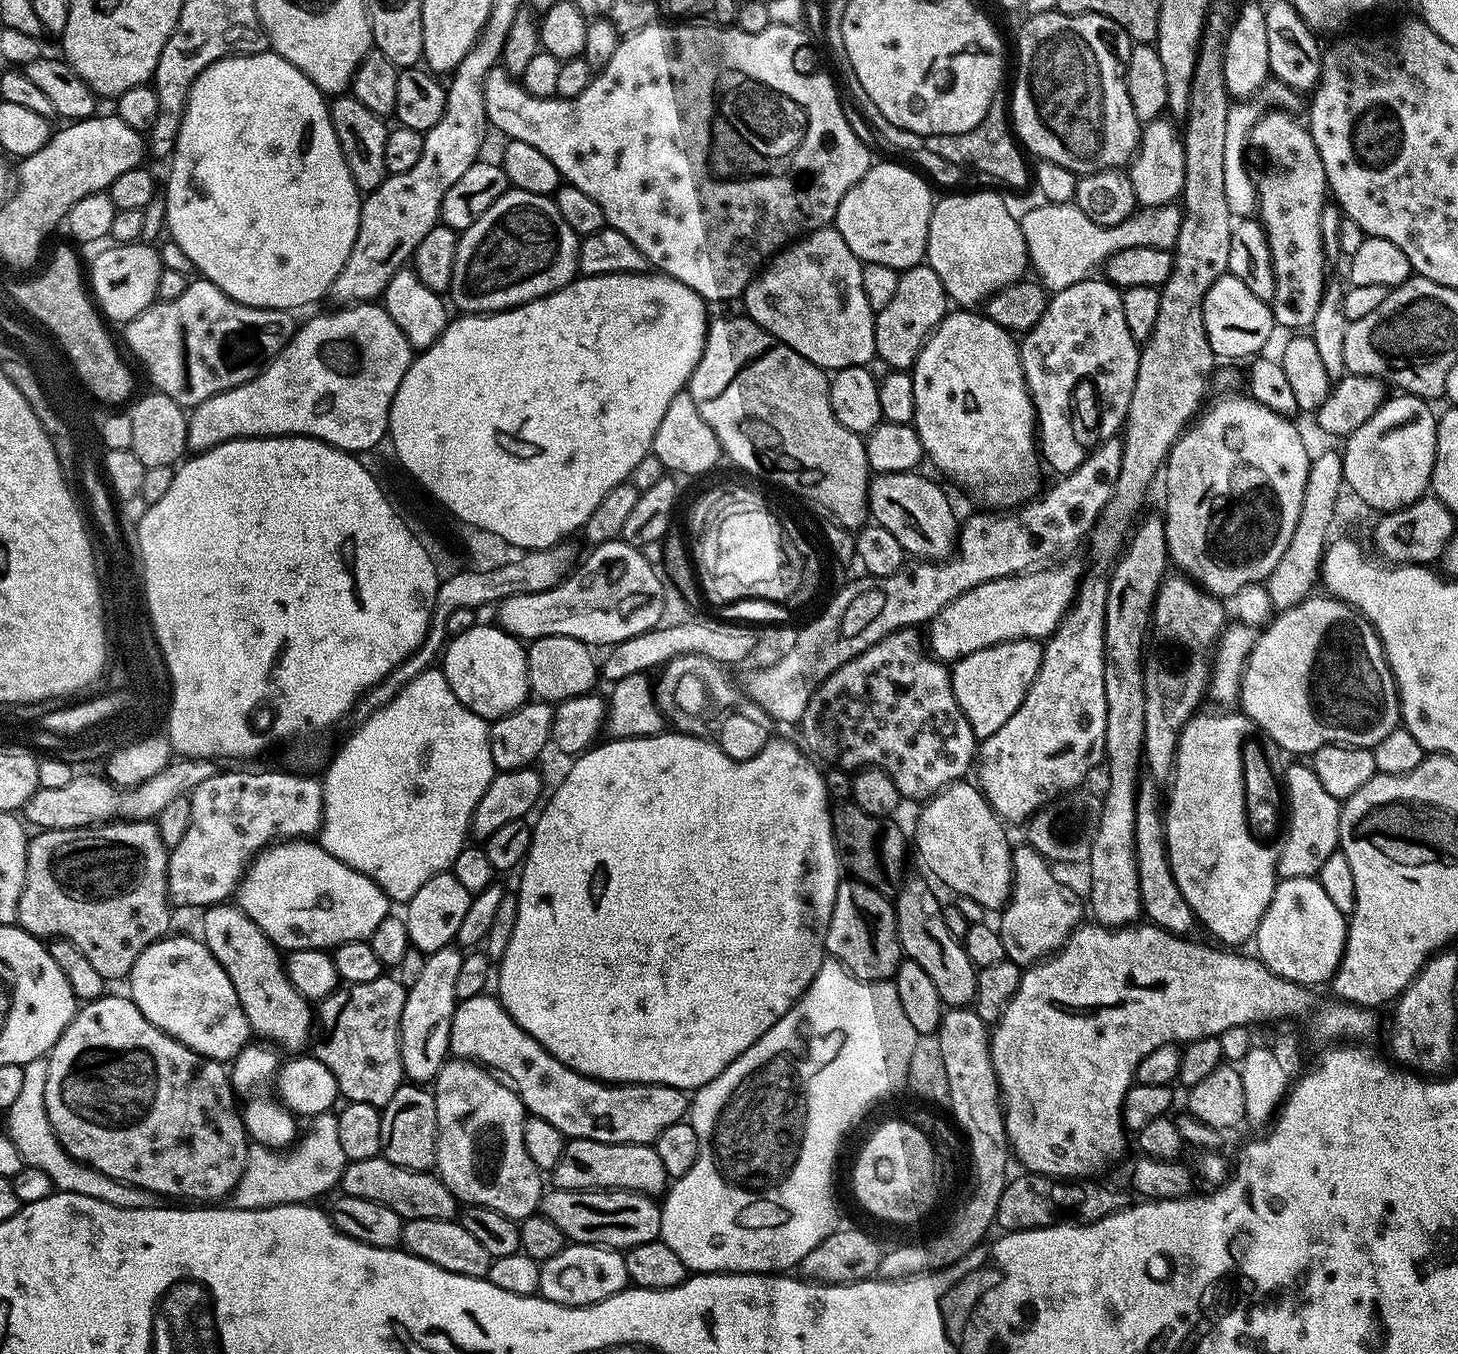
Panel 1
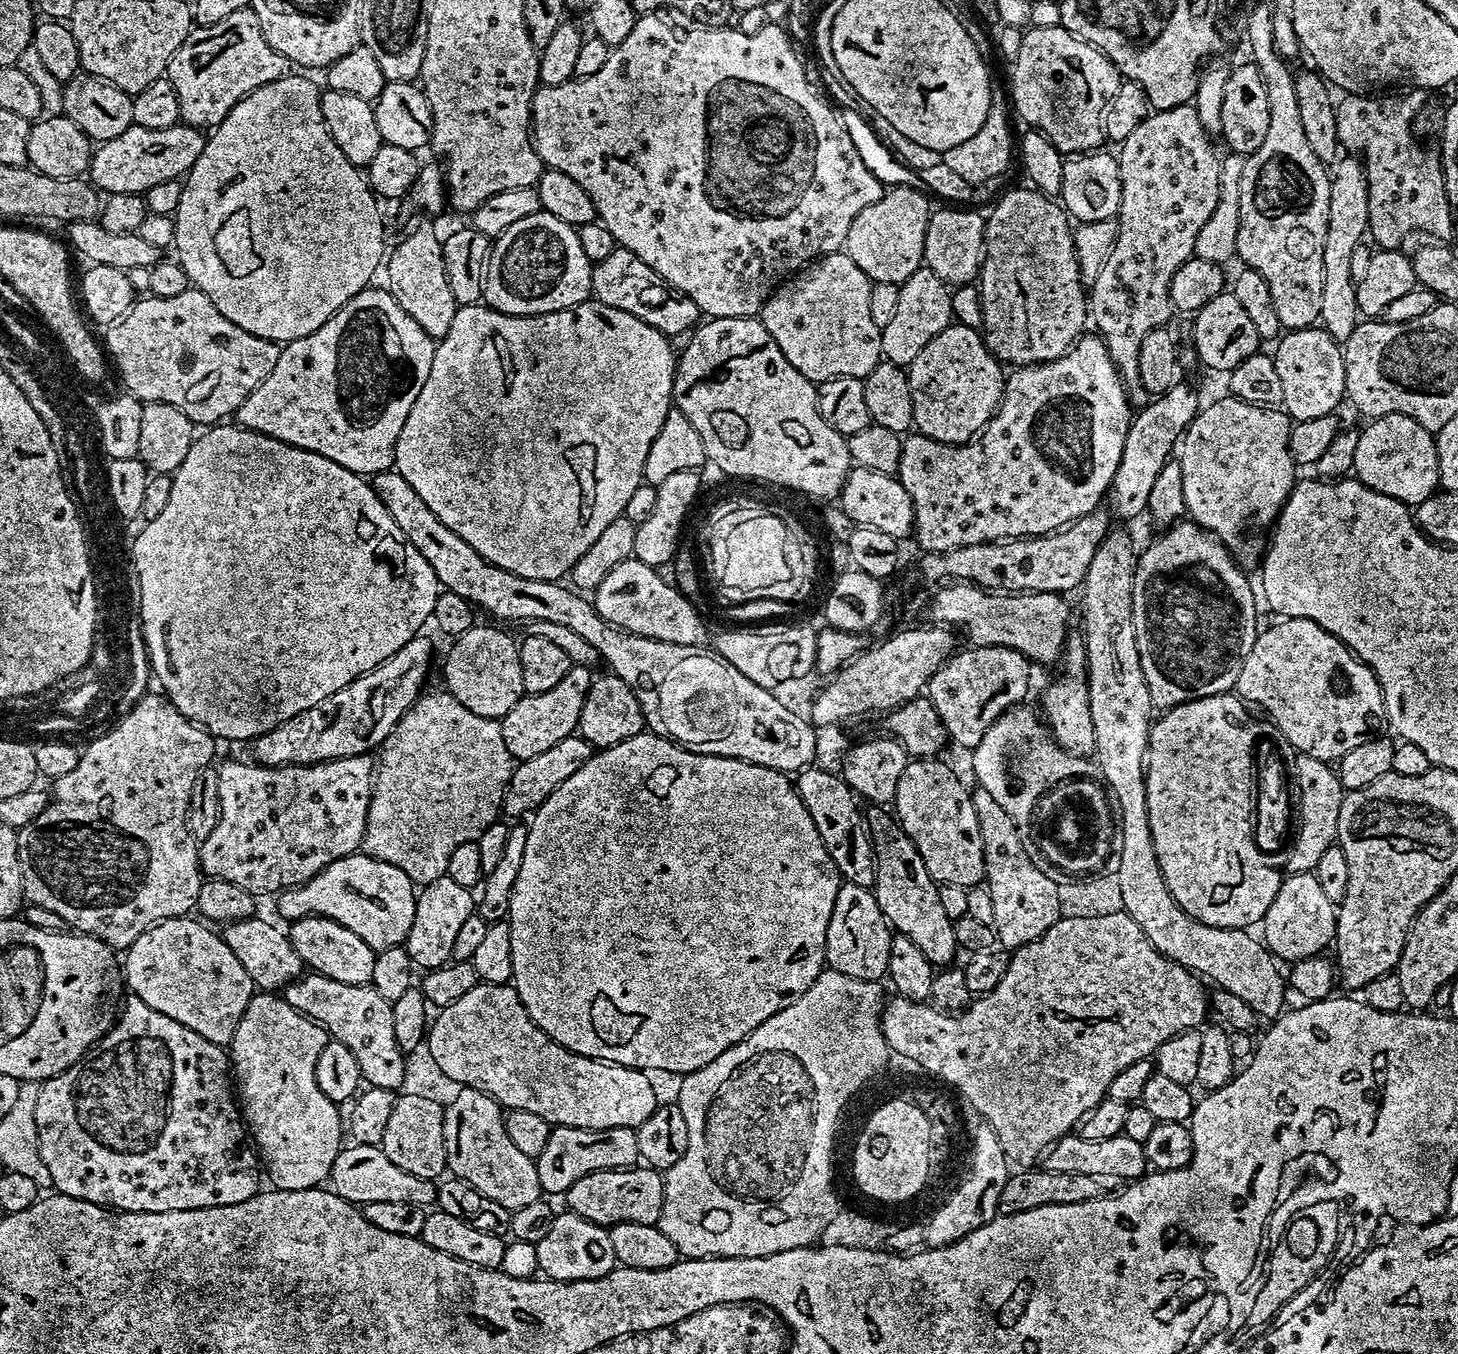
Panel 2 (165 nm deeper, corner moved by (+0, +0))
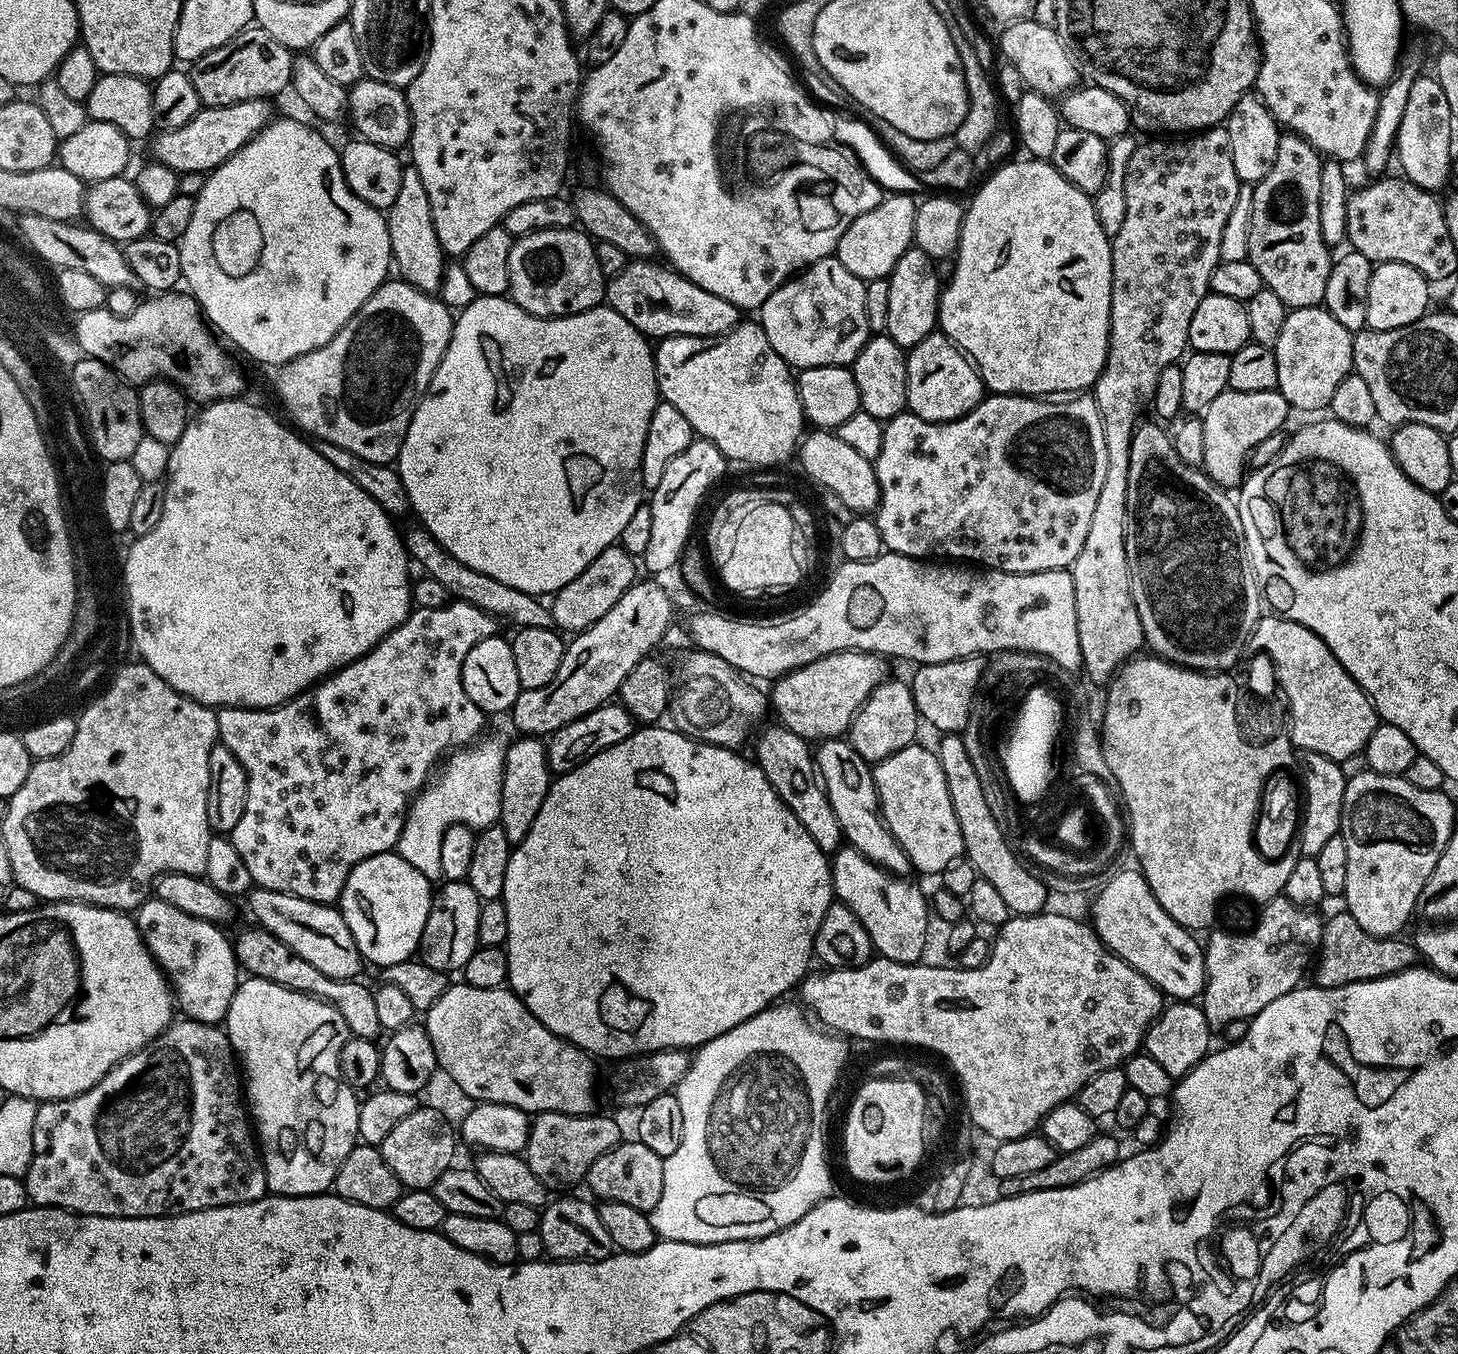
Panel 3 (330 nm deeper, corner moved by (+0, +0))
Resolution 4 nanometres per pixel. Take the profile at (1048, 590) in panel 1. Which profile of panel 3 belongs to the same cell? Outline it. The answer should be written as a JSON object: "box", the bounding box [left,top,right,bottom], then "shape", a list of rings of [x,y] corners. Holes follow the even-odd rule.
{"box":[770,652,889,742],"shape":[[[835,652],[788,672],[771,685],[770,708],[783,727],[809,742],[840,738],[876,687],[889,679],[889,661],[875,652]]]}

